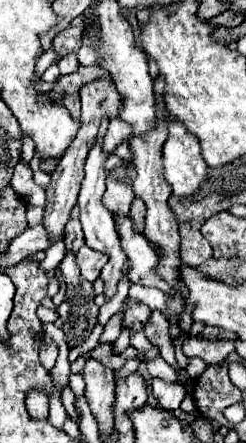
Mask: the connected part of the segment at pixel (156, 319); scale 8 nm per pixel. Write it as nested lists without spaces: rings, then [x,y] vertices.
[[[152,311],[152,317],[150,317],[150,321],[146,323],[144,335],[148,337],[148,341],[150,341],[152,345],[156,345],[156,347],[160,349],[160,357],[162,357],[164,361],[168,361],[170,365],[174,365],[179,373],[181,373],[182,369],[178,363],[176,363],[176,359],[174,359],[174,345],[172,345],[170,337],[168,337],[168,319],[164,317],[164,313]]]

